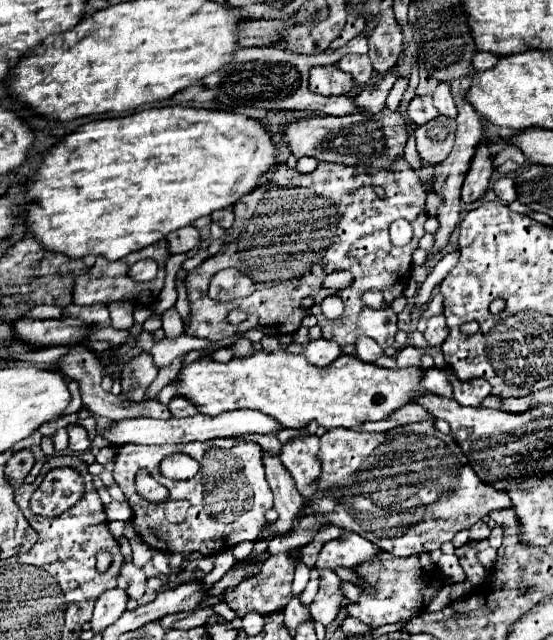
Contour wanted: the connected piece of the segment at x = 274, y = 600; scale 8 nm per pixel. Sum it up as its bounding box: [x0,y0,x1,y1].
[225,554,295,616]

